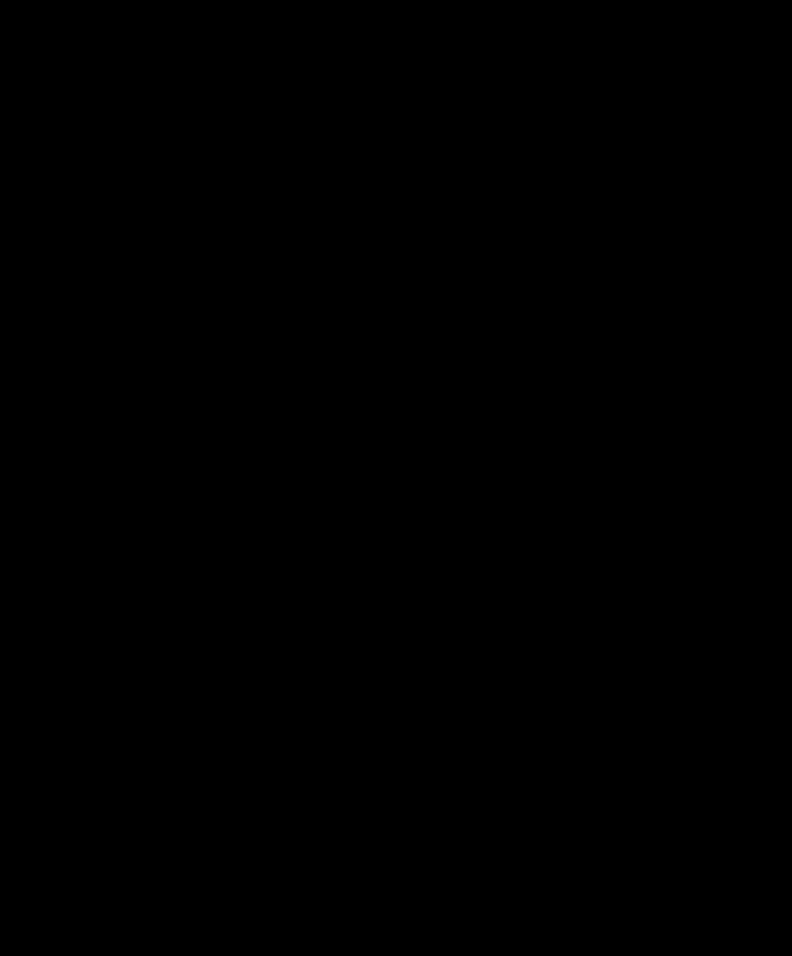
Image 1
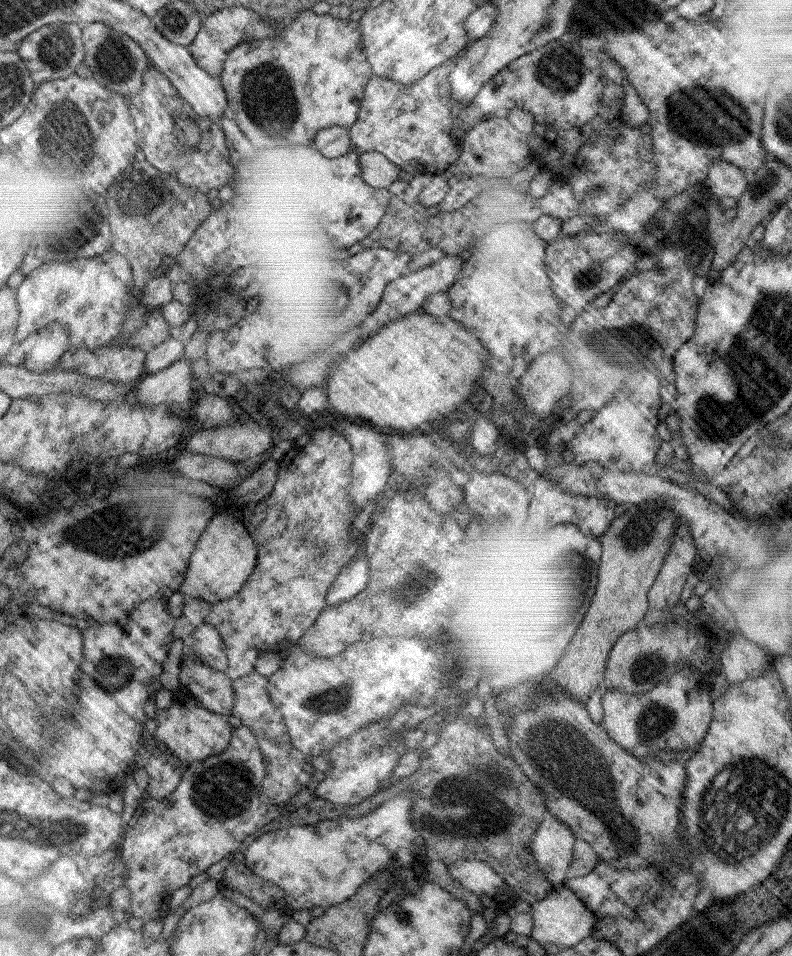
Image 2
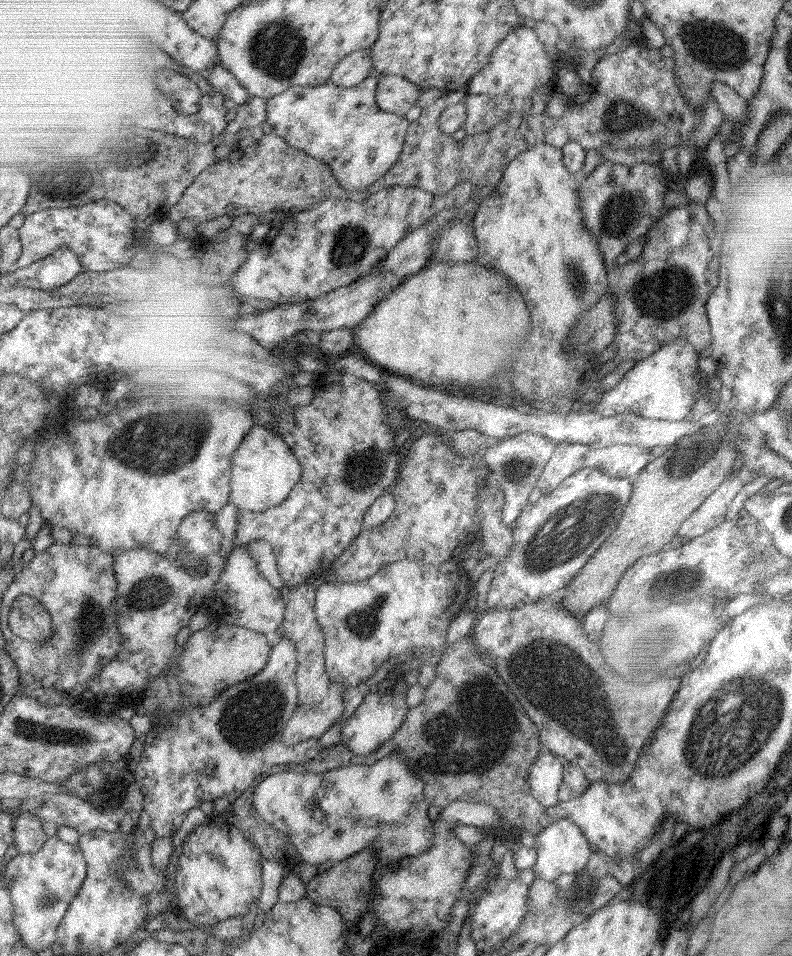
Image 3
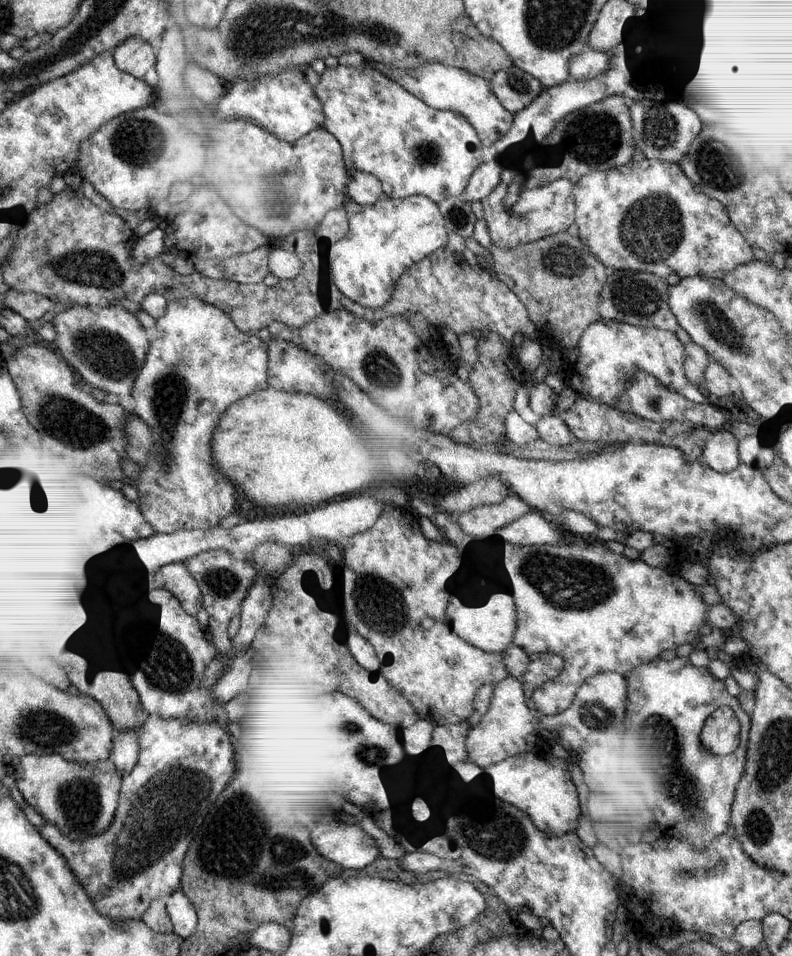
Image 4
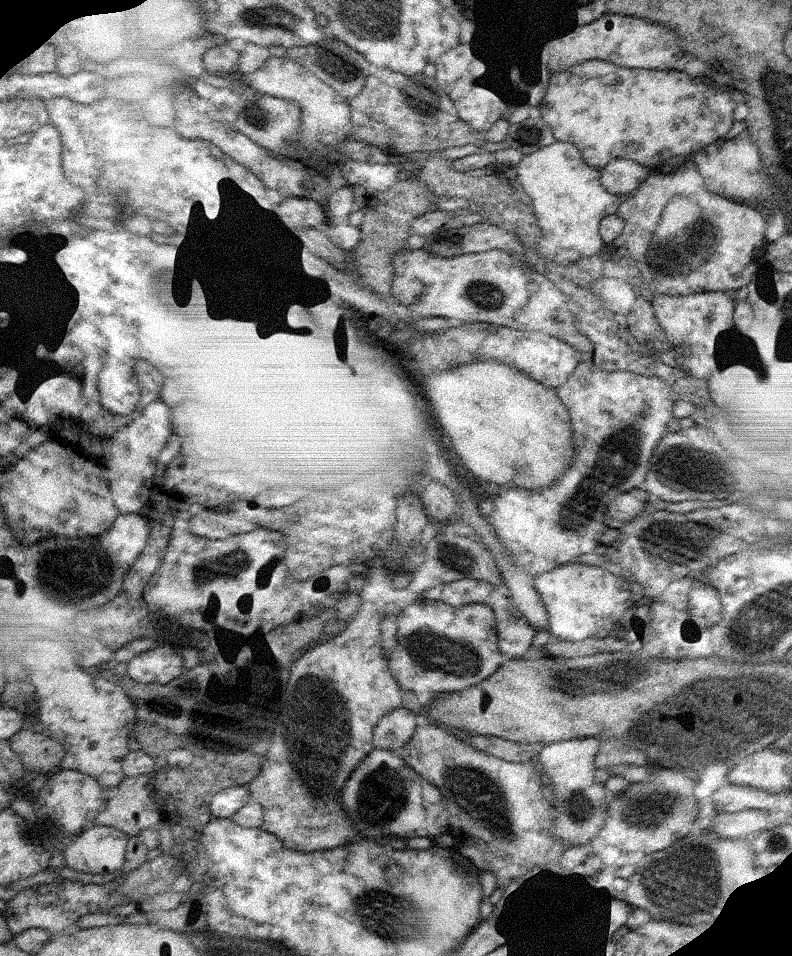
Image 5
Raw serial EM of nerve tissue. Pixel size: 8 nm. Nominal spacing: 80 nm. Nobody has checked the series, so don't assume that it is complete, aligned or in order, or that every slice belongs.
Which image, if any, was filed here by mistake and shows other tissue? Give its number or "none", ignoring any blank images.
none

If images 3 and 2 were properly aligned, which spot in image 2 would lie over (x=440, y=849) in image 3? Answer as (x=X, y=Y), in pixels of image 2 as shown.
(x=435, y=904)

